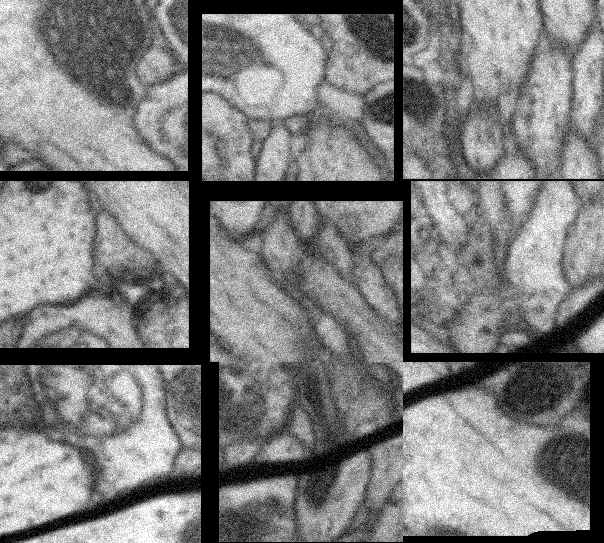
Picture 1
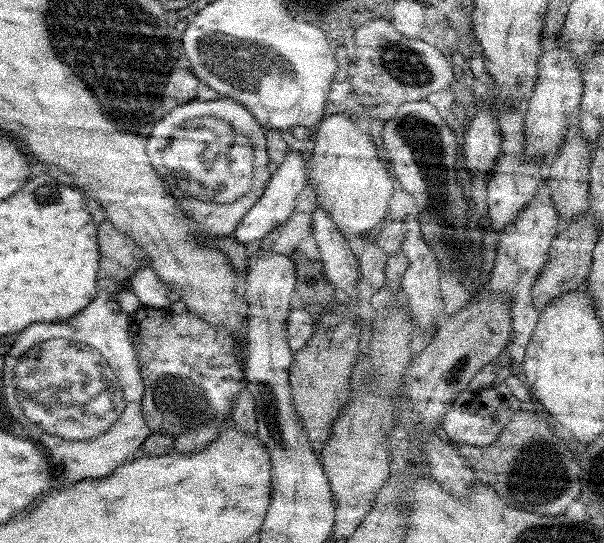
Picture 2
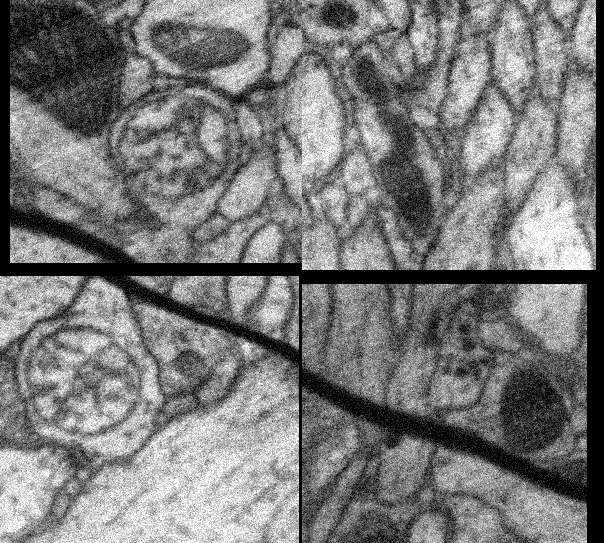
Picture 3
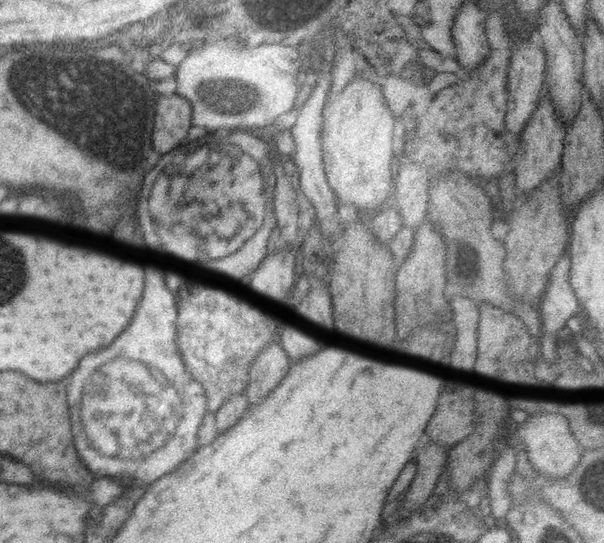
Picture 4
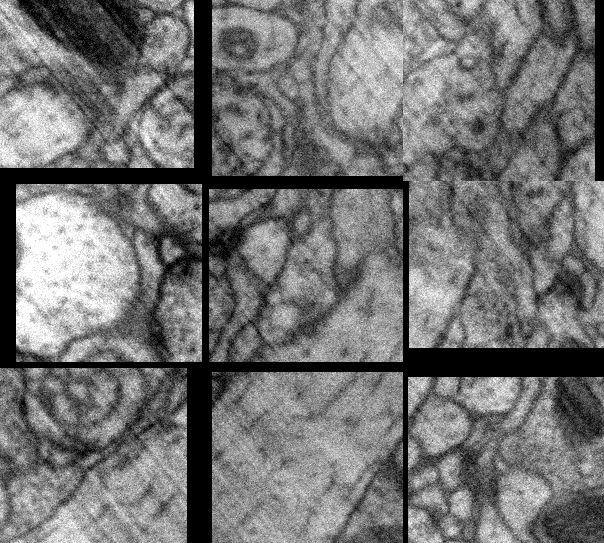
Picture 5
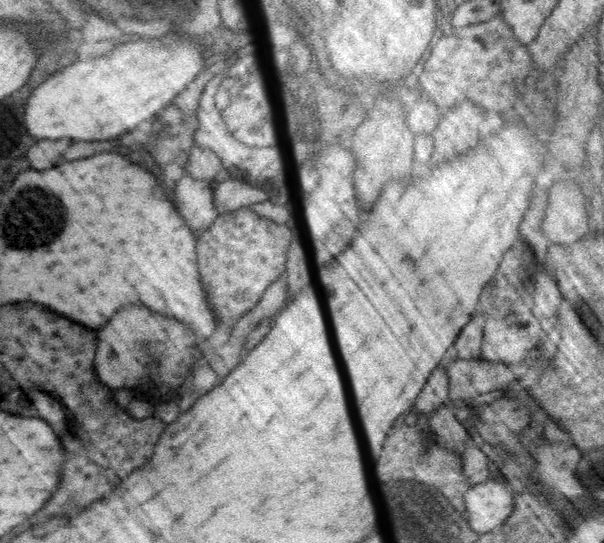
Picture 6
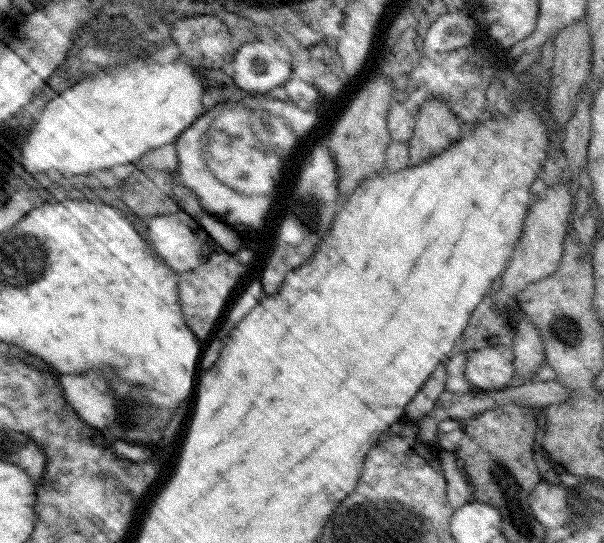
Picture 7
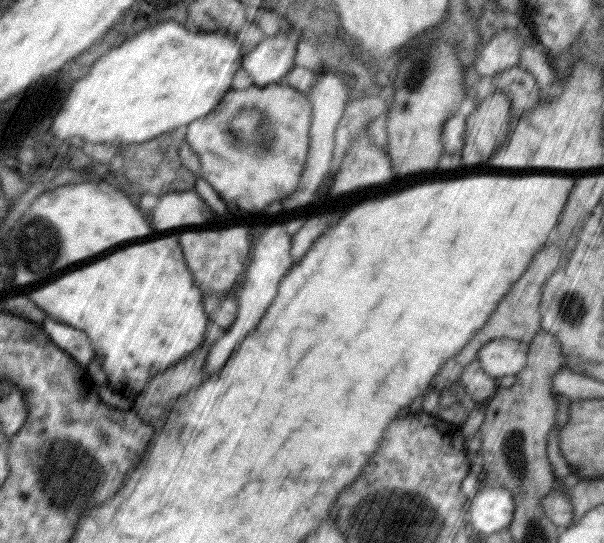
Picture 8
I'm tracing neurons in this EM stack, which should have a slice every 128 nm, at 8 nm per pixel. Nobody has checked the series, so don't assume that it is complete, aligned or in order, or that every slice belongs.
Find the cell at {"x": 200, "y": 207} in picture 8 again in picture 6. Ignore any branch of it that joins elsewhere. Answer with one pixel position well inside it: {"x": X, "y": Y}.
{"x": 193, "y": 199}

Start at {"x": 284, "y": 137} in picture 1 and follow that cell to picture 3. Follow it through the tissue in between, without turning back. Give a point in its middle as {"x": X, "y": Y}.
{"x": 248, "y": 191}

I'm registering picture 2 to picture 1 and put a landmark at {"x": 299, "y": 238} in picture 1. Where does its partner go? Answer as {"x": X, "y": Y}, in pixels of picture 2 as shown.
{"x": 282, "y": 241}

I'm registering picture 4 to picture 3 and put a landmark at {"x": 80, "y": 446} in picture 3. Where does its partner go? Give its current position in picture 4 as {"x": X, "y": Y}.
{"x": 124, "y": 474}

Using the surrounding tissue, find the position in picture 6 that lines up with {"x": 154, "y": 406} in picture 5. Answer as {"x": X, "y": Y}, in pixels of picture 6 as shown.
{"x": 227, "y": 361}

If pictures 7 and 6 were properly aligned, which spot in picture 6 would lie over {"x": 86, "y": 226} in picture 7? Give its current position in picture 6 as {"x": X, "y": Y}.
{"x": 106, "y": 186}

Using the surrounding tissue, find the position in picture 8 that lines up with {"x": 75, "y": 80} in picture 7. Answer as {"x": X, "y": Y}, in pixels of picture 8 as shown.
{"x": 95, "y": 61}

